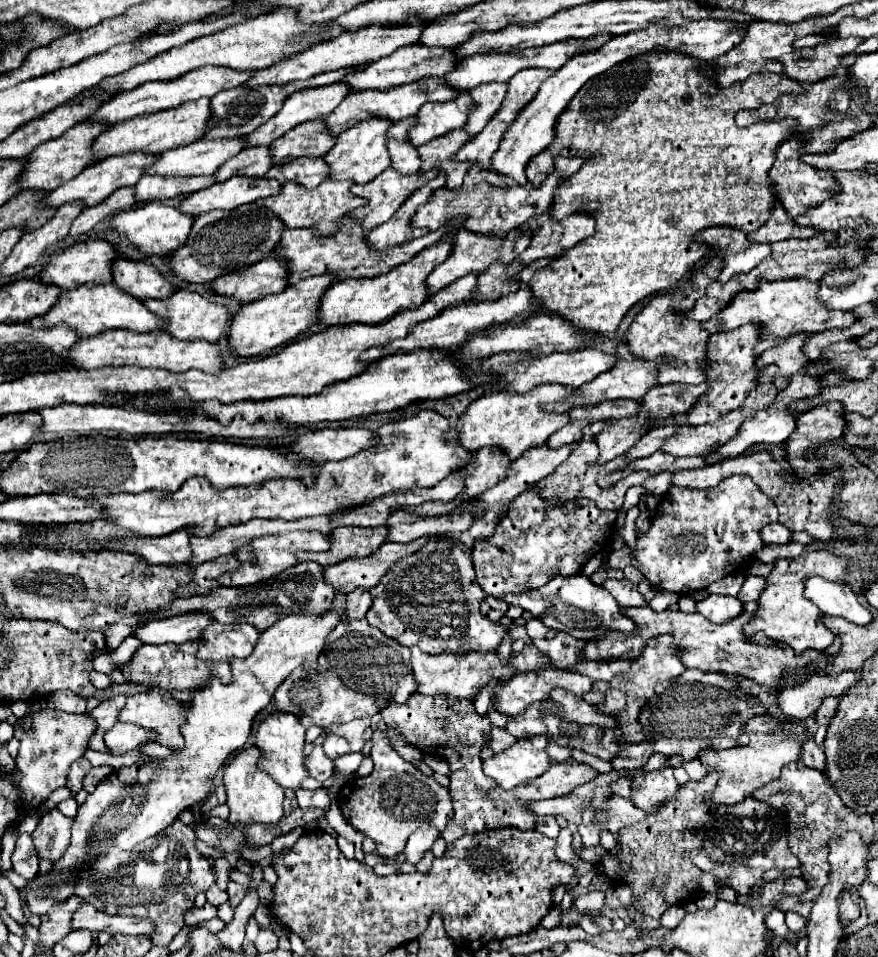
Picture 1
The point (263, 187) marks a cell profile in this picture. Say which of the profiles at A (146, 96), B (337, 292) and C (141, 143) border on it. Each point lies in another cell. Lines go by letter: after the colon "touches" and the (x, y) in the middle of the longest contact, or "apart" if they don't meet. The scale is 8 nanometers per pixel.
A: apart
B: apart
C: apart

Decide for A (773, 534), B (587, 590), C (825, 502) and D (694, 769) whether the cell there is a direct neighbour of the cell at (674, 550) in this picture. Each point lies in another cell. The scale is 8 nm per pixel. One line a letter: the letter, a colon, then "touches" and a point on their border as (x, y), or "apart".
A: touches (761, 529)
B: apart
C: touches (726, 478)
D: apart

